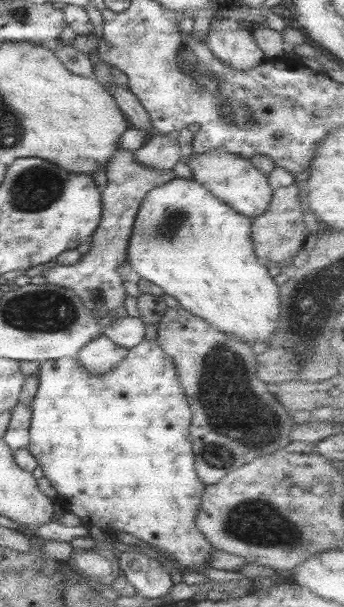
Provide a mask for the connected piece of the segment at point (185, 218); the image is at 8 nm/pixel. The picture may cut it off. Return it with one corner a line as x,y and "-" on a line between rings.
173,177
172,180
155,186
149,190
141,200
138,212
136,213
132,231
130,231
130,239
127,246
127,263
130,268
138,274
142,280
152,282
154,286
158,286
166,296
172,296
179,307
185,310
188,314
201,318
206,324
209,324
214,330
233,336
236,340
241,340
244,344
250,346
254,342
264,342
270,346
271,336
278,328
278,314
280,310
279,288
272,281
272,277
268,275
266,267
263,266
263,261
259,261
253,251
253,246
250,239
251,219
238,214
232,210
226,203
220,202
214,195
210,194
201,184
194,182
192,179
182,179

